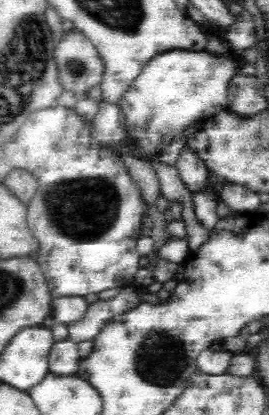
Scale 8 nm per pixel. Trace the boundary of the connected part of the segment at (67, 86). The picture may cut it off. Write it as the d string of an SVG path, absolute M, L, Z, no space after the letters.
M68 27L68 32L55 48L57 83L61 91L76 98L91 98L91 92L100 87L107 66L95 45L81 32Z

